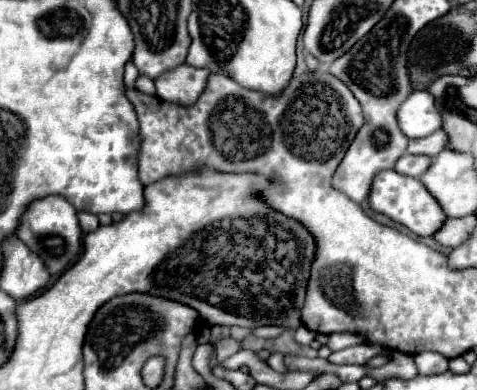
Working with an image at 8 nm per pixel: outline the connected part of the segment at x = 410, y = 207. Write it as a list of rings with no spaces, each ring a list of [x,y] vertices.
[[[395,170],[379,172],[377,180],[373,180],[369,204],[375,212],[381,212],[381,214],[389,216],[391,220],[401,222],[403,226],[407,226],[417,236],[433,236],[439,230],[439,226],[447,220],[439,202],[429,194],[429,190],[417,178],[403,176]]]

